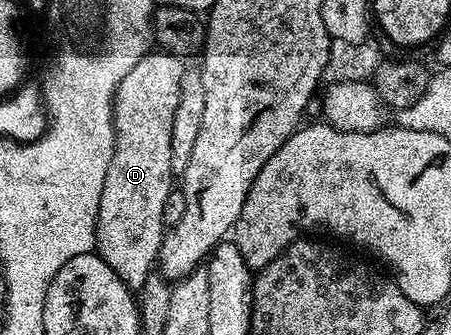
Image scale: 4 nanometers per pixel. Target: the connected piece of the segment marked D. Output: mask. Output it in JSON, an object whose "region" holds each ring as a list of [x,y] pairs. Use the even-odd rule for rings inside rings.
{"region":[[[151,52],[139,60],[136,68],[120,80],[114,93],[114,159],[108,164],[108,176],[104,176],[104,192],[100,192],[96,252],[120,276],[131,292],[137,292],[144,280],[155,269],[158,249],[162,243],[164,227],[164,200],[172,189],[172,116],[176,116],[176,104],[180,100],[180,80],[186,66],[175,54]]]}

